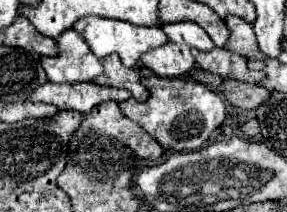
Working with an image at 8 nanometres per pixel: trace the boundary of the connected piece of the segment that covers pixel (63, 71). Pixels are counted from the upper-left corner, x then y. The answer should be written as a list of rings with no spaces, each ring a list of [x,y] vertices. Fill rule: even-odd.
[[[66,30],[56,42],[58,56],[42,58],[42,68],[50,82],[92,82],[100,74],[102,62],[88,50],[88,44],[76,30]]]

